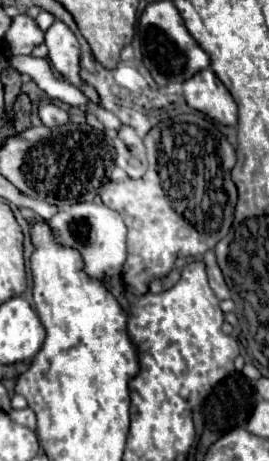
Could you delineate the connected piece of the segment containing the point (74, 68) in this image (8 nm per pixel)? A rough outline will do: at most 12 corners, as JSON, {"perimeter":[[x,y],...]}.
{"perimeter":[[63,22],[45,32],[55,70],[101,106],[93,86],[81,80],[79,42]]}

